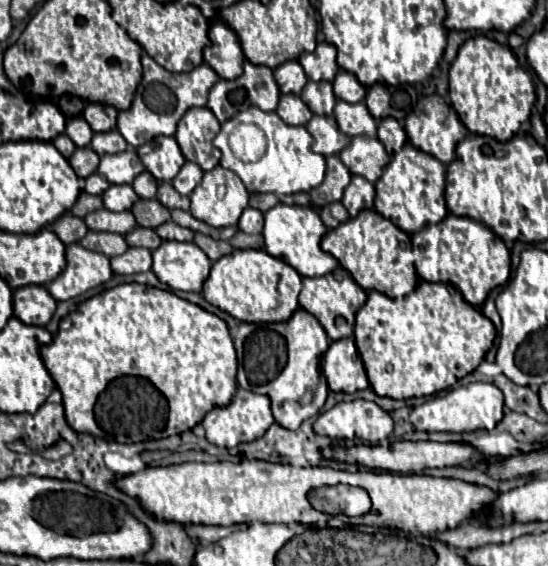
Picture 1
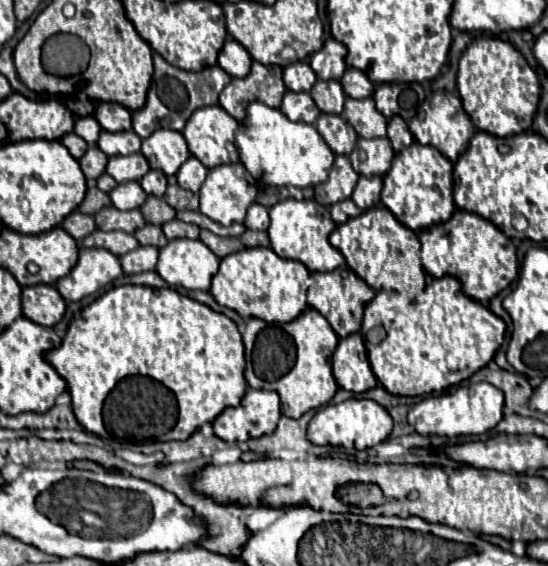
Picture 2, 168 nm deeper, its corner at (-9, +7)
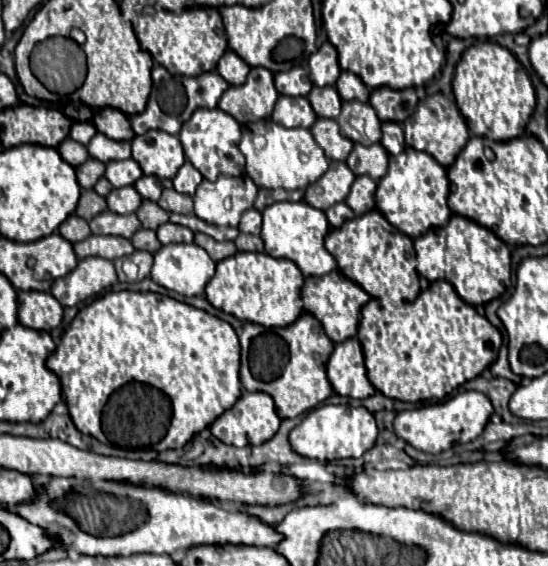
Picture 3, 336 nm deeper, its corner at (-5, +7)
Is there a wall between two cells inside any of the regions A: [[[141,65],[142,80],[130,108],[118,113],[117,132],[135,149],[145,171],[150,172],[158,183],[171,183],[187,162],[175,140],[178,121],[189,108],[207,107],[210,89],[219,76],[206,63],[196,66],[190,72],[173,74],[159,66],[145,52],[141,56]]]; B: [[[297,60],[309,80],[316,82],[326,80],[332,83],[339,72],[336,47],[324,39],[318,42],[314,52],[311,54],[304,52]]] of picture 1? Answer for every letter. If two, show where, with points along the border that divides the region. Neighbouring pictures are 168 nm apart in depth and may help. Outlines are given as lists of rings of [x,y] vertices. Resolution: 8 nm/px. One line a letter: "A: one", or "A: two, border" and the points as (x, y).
A: two, border (174, 137), (157, 135), (135, 149)
B: one

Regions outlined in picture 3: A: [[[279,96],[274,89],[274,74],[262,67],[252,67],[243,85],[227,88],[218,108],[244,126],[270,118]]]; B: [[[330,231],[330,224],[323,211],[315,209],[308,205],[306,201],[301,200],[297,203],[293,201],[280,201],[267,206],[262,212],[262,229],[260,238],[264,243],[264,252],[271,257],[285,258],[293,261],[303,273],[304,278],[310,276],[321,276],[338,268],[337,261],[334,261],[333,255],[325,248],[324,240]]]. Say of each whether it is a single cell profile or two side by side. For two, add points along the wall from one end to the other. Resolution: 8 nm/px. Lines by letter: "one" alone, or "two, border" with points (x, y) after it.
A: one
B: one

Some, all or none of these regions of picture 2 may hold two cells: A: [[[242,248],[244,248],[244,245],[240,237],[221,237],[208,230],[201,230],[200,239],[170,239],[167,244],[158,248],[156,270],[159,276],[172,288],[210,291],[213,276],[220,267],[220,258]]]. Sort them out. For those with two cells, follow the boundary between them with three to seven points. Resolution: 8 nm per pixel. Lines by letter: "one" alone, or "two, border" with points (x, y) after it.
A: two, border (199, 239), (209, 248), (219, 258)

